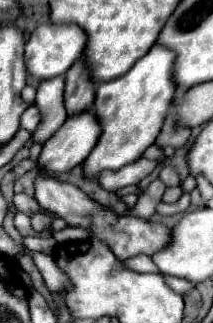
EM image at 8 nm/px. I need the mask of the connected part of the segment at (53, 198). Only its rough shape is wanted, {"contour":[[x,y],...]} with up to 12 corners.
{"contour":[[37,176],[35,200],[119,260],[169,242],[163,224],[119,216],[77,186]]}

